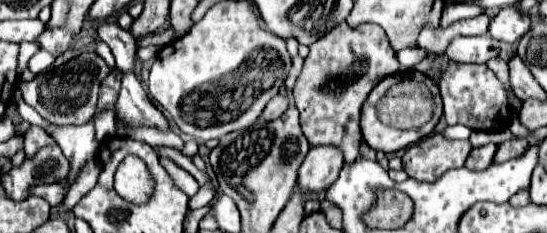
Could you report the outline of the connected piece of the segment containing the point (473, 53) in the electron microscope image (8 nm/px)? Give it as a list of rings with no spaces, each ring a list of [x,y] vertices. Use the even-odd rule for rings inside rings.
[[[489,34],[473,38],[455,36],[445,50],[445,56],[453,62],[477,62],[477,64],[487,62],[497,54],[499,54],[499,42],[493,40]]]

